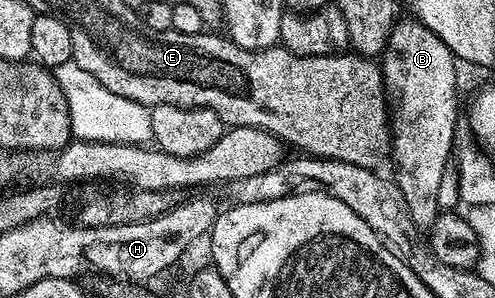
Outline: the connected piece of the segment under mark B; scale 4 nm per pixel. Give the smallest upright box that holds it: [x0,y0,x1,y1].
[382,17,458,233]

